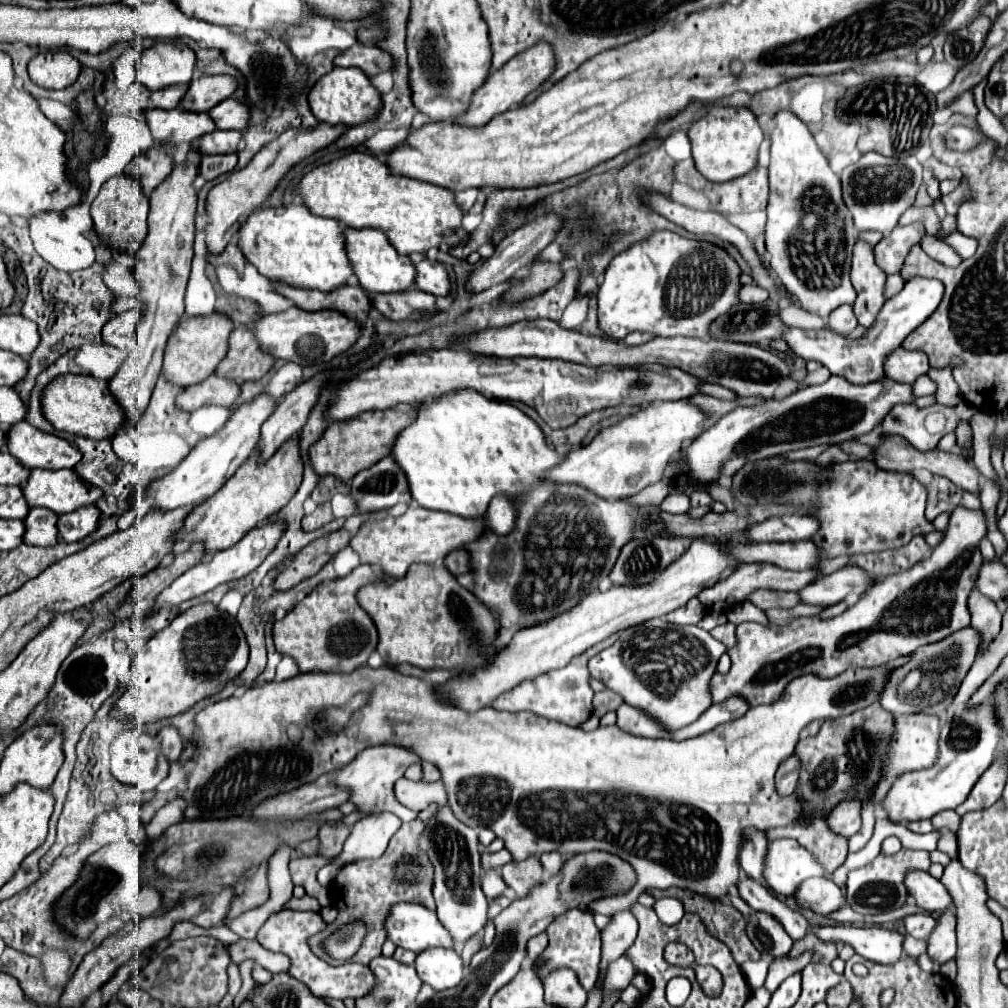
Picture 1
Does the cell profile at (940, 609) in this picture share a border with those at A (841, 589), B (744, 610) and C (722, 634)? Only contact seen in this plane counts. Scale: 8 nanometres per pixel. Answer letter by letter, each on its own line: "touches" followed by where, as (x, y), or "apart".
A: touches (867, 588)
B: touches (752, 621)
C: touches (735, 638)

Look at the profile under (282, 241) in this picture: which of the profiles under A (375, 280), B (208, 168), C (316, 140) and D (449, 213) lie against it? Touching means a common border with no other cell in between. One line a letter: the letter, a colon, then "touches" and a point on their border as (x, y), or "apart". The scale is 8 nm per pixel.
A: touches (347, 252)
B: apart
C: touches (240, 226)
D: touches (318, 215)

